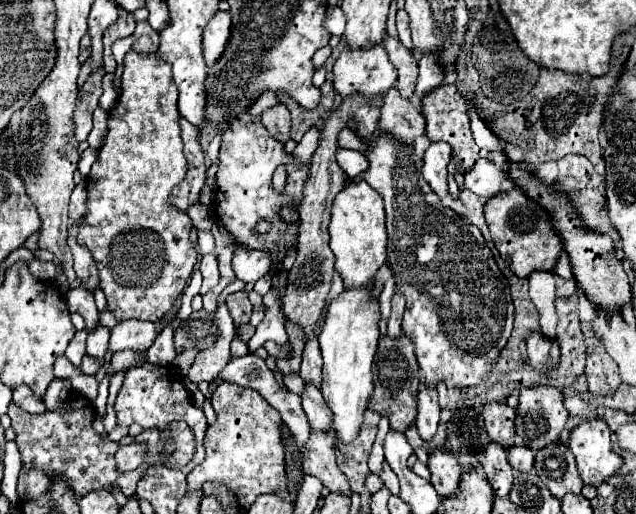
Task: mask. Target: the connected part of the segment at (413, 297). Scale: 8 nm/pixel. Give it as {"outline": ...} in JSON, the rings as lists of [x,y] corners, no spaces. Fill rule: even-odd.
{"outline":[[[373,135],[369,137],[369,141],[373,139],[371,143],[371,149],[365,153],[365,157],[369,159],[369,169],[365,173],[361,173],[359,177],[355,179],[363,179],[367,181],[385,201],[385,227],[387,227],[387,265],[391,267],[393,271],[393,279],[395,279],[395,291],[399,291],[405,301],[407,301],[407,307],[405,307],[405,315],[403,315],[403,331],[405,335],[411,339],[411,343],[415,345],[415,357],[417,357],[417,363],[419,363],[419,369],[421,369],[421,375],[423,375],[423,383],[427,387],[437,387],[439,383],[445,383],[449,387],[457,387],[457,389],[465,389],[465,387],[473,387],[473,385],[479,385],[481,381],[485,381],[499,355],[501,355],[501,349],[505,347],[509,335],[511,335],[511,329],[513,329],[513,301],[511,301],[511,291],[509,291],[509,283],[505,279],[505,275],[499,271],[495,259],[493,259],[493,253],[489,251],[489,247],[485,245],[485,239],[481,235],[481,231],[471,225],[469,221],[465,221],[463,217],[459,217],[453,209],[447,209],[441,199],[431,191],[431,187],[425,183],[423,175],[421,175],[421,157],[417,153],[417,149],[413,145],[403,145],[403,143],[397,143],[395,139],[389,139],[389,135]]]}

